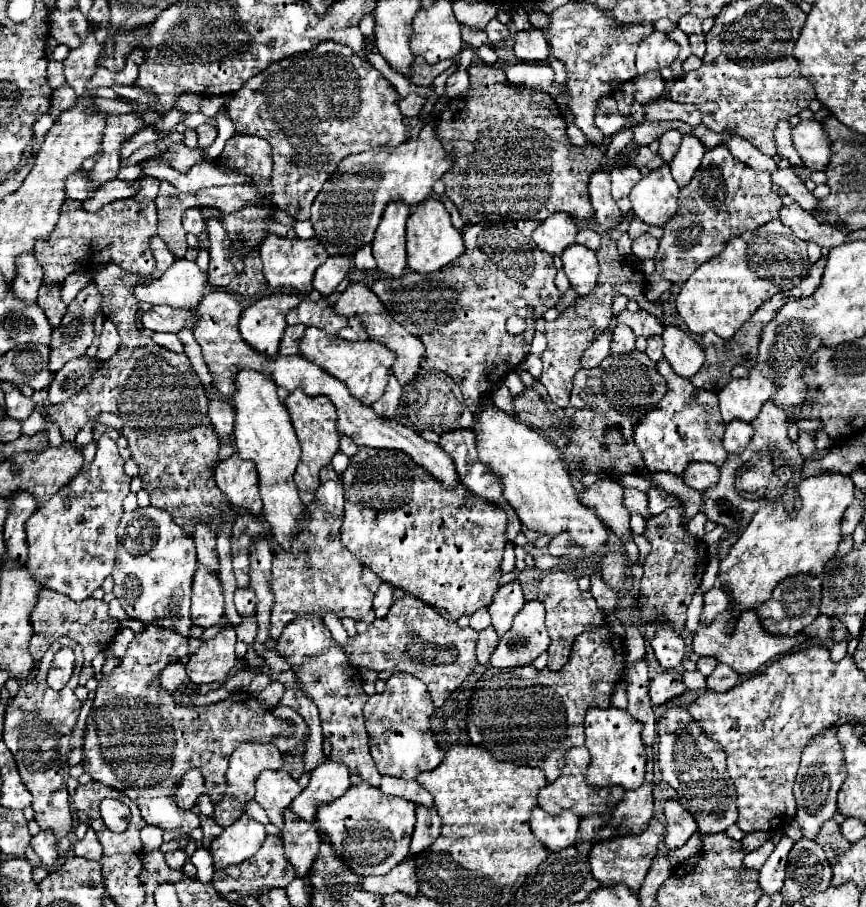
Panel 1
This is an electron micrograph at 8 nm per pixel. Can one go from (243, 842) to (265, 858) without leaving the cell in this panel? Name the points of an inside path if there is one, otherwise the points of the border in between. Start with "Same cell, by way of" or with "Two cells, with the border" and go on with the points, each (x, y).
Two cells, with the border (217, 870), (227, 869), (229, 866), (251, 859), (261, 849), (262, 843), (267, 836)

